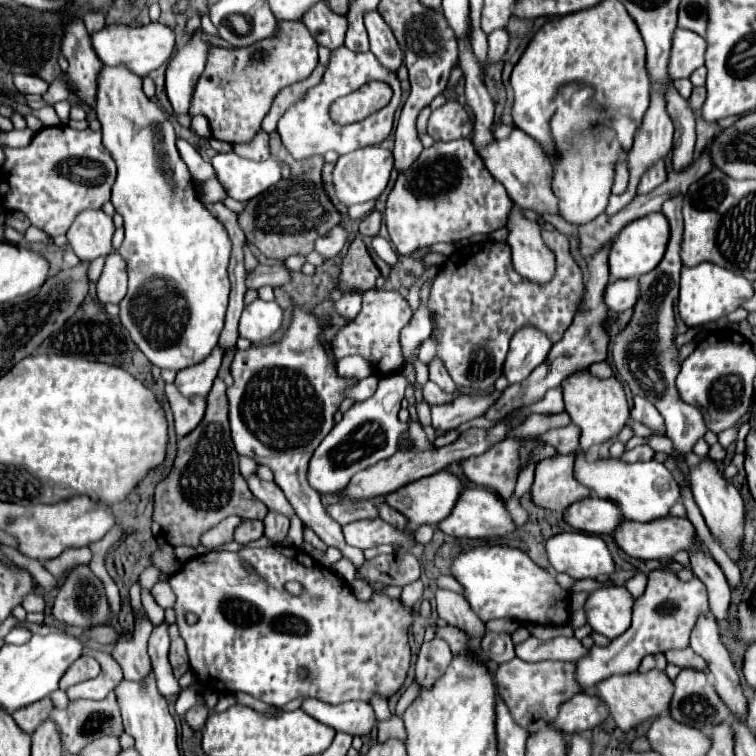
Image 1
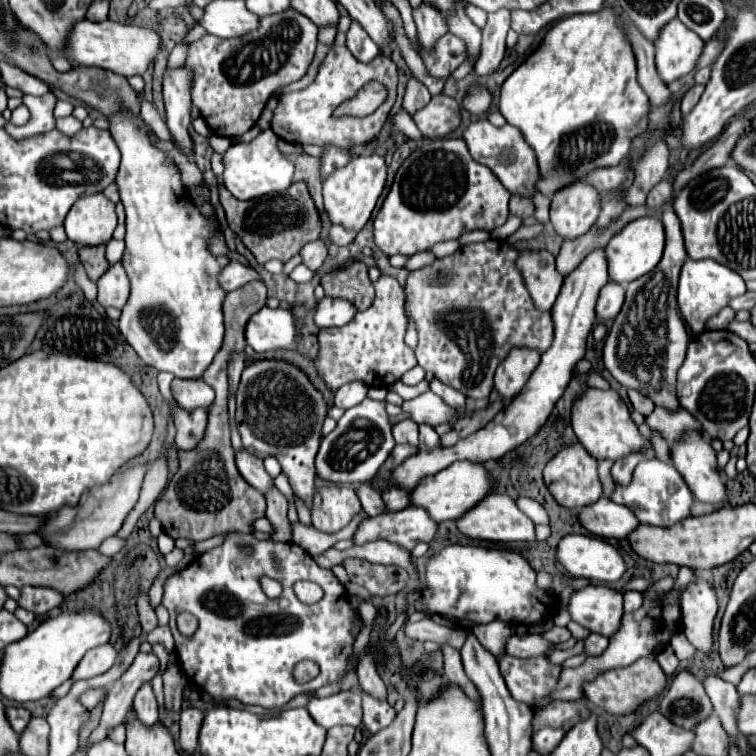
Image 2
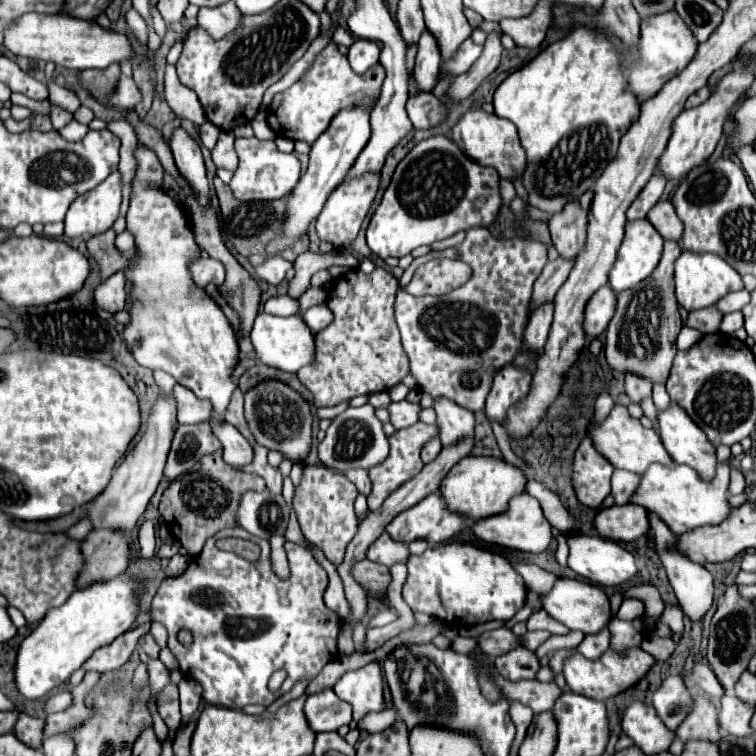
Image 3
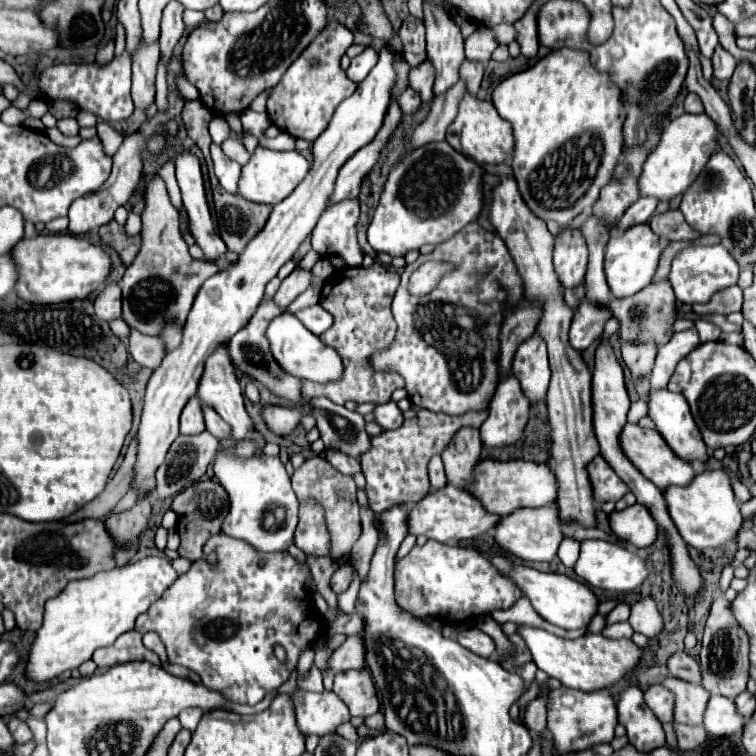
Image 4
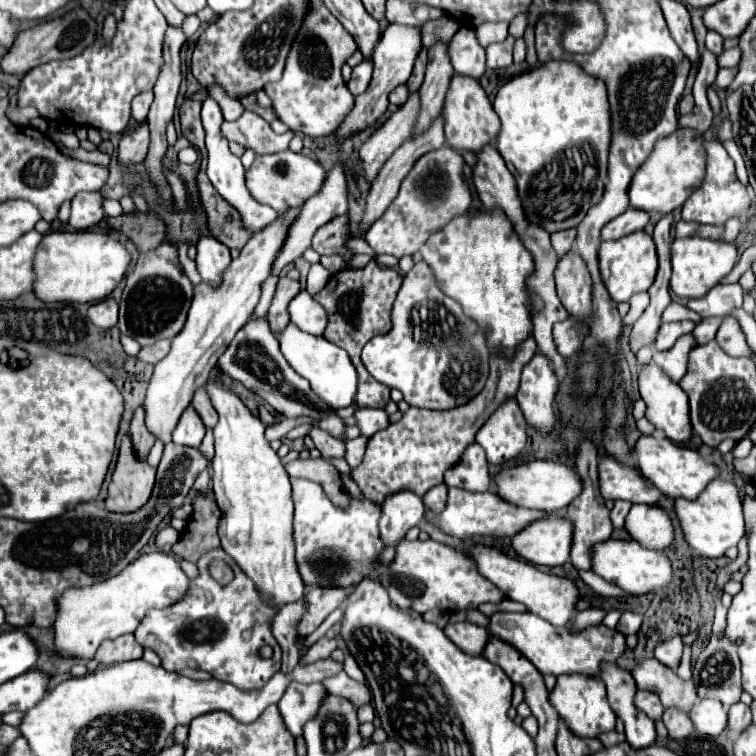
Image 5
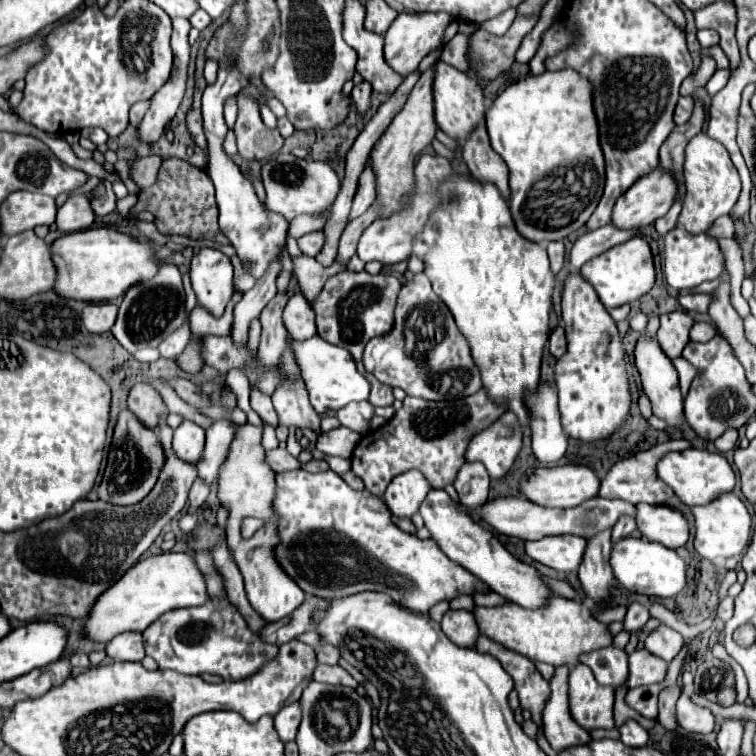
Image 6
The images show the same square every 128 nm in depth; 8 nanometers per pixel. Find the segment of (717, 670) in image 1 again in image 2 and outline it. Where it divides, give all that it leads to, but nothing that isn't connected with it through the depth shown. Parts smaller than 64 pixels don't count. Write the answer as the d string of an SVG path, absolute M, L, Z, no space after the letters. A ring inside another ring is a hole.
M696 576L696 582L682 594L684 634L688 642L700 652L710 654L714 646L712 630L718 612L716 592L706 576Z

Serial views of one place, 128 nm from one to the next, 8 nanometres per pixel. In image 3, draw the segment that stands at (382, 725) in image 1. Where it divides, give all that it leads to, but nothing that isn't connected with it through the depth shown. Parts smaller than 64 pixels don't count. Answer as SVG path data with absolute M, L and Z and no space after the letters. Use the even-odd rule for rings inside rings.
M374 660L360 670L346 672L334 686L334 692L338 694L338 698L352 704L356 722L360 722L368 712L384 710L382 678L384 678L382 666L378 660Z

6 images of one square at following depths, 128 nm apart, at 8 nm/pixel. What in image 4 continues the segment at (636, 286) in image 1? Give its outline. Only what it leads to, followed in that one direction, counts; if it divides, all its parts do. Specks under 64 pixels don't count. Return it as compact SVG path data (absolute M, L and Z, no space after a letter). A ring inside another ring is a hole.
M582 300L580 308L574 312L570 328L570 344L576 350L588 348L594 340L600 338L604 324L612 318L610 308L600 308L590 300Z

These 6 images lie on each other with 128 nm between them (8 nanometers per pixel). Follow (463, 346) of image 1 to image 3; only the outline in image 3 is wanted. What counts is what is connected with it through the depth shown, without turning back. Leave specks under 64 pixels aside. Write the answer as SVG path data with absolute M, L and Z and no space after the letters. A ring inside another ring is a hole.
M470 228L466 232L466 240L460 246L446 248L440 252L430 252L422 258L414 258L414 262L404 270L400 284L408 284L414 270L434 258L460 258L468 262L468 266L472 268L472 278L464 286L456 288L446 296L416 298L404 290L398 292L394 310L402 334L402 346L410 358L410 372L416 378L420 390L430 392L432 398L446 396L472 412L484 410L484 402L490 392L494 374L522 352L524 330L530 316L528 306L532 296L532 284L540 276L546 264L546 244L534 240L522 240L522 238L498 240L486 228Z

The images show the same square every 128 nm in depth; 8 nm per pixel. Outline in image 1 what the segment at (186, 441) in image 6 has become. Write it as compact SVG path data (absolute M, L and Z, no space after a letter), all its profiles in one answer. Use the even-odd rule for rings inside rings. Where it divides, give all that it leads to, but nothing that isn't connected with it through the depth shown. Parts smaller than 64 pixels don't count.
M216 346L206 360L198 362L194 366L188 366L188 368L178 370L176 382L174 382L178 386L178 390L184 396L192 396L192 394L206 396L210 392L210 388L212 388L212 382L214 382L216 374L218 374L222 356L224 356L222 348Z

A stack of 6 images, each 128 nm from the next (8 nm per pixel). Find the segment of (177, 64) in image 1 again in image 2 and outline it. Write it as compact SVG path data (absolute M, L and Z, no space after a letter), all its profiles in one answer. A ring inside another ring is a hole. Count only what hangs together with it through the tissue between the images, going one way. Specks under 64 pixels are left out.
M186 66L170 68L164 72L164 104L166 104L166 124L174 134L182 150L194 156L194 146L188 136L188 126L192 122L192 72Z

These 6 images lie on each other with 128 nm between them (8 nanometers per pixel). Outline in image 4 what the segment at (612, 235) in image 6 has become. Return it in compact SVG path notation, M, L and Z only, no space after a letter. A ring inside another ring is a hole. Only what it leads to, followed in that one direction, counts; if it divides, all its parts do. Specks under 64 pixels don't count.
M642 196L640 200L636 200L626 212L624 216L618 220L618 224L614 226L618 232L624 232L628 230L630 226L634 224L642 224L642 222L648 222L650 216L654 214L656 210L656 204L658 204L658 198L654 196Z

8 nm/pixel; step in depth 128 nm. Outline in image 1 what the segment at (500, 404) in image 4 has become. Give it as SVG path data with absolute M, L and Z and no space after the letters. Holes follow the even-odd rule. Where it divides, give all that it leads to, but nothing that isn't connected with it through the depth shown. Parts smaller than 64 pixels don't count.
M536 326L520 328L510 340L510 352L504 362L504 374L510 384L522 382L530 372L542 364L552 348L550 338Z

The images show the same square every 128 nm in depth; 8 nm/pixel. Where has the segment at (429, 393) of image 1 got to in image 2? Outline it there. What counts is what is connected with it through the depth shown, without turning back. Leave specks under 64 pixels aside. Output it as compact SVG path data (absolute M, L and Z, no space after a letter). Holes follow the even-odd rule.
M422 380L416 386L407 386L401 382L397 384L396 381L388 389L396 392L404 401L408 401L418 397L424 392L428 392L430 390L430 384L428 384L428 380Z

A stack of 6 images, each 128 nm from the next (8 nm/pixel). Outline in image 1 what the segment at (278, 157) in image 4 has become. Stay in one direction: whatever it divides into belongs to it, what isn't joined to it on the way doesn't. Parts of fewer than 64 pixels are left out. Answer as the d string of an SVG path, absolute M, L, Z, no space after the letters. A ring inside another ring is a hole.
M228 152L216 154L212 158L212 166L218 182L228 192L228 196L240 202L252 200L282 178L280 166L272 158L266 162L252 162L240 158L234 152Z

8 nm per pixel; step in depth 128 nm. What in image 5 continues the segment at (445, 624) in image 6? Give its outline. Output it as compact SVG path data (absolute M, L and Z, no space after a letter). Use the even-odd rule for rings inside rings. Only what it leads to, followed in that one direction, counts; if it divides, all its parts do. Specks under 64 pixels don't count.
M456 622L456 624L448 624L444 628L444 634L448 634L448 638L462 648L464 652L472 654L472 656L480 656L484 652L484 644L488 642L490 634L470 622Z

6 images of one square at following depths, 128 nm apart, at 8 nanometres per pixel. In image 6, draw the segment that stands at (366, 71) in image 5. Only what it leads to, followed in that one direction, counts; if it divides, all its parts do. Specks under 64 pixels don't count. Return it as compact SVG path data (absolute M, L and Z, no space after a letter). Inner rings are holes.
M366 80L352 88L352 100L358 106L360 114L364 114L370 108L370 94L372 94L372 86Z

